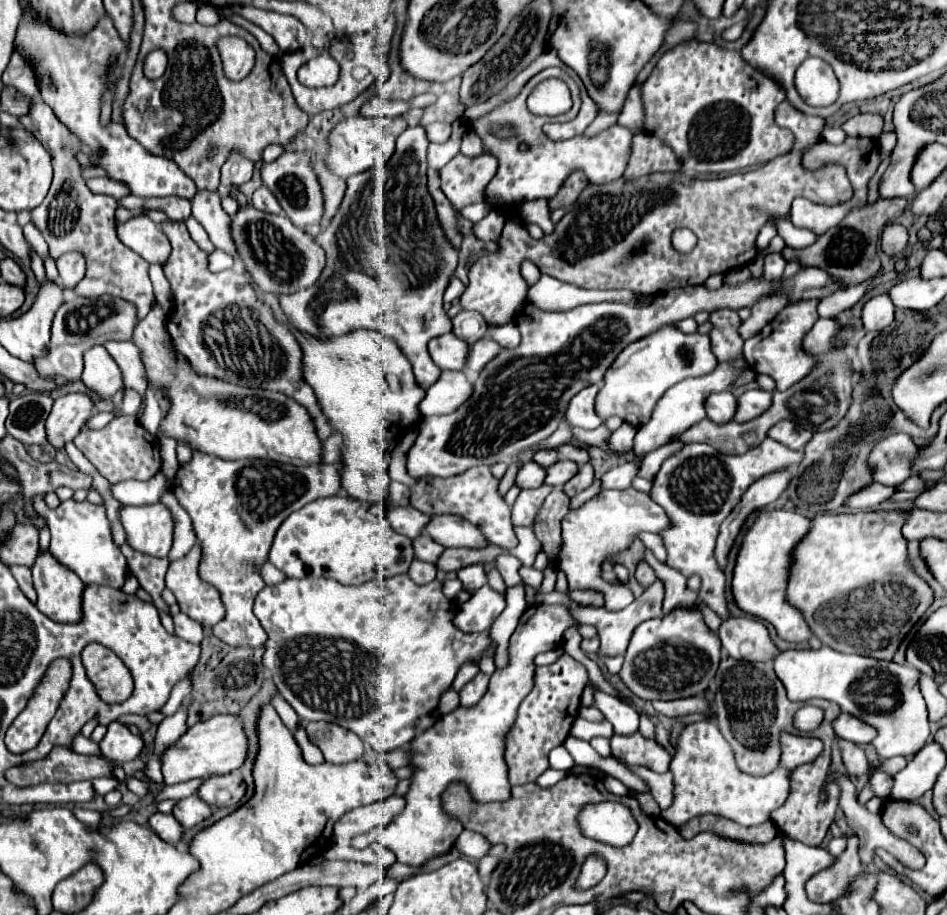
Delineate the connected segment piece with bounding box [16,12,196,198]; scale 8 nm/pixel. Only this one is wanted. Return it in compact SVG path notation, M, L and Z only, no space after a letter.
M26 12L22 24L18 26L16 46L20 46L30 60L34 60L42 100L50 104L58 120L72 128L72 132L78 134L86 146L102 152L100 158L92 158L94 166L102 166L110 178L126 182L134 196L194 198L194 182L172 160L146 152L126 132L126 128L116 122L100 126L100 104L106 90L106 72L112 66L114 56L118 58L124 52L122 40L118 40L118 32L114 32L106 16L96 24L90 34L68 36L52 30L48 24L38 20L34 12Z

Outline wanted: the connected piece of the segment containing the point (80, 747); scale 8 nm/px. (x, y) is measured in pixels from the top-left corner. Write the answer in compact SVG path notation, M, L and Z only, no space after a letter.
M80 732L74 736L74 740L72 740L72 748L76 750L76 752L82 752L82 754L98 754L100 756L100 752L98 752L98 744L94 744L90 738L84 738Z

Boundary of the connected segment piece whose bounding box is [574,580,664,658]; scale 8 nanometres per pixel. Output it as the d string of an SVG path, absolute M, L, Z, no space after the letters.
M656 580L640 598L636 598L628 608L624 610L618 610L618 612L610 612L606 608L588 608L588 606L582 606L582 608L576 608L574 610L574 616L578 616L578 620L582 620L582 624L594 624L598 626L598 634L600 634L600 650L598 650L598 656L602 658L610 658L610 656L622 656L626 652L626 646L630 642L630 636L634 632L636 626L640 626L642 622L650 620L650 618L658 618L662 616L662 582Z

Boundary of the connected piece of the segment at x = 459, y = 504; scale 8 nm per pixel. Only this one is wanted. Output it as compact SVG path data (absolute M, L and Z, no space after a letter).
M470 468L462 476L454 476L450 480L438 480L438 478L426 478L420 480L416 486L412 486L412 506L438 506L438 508L418 508L426 514L458 514L466 516L466 520L474 520L482 532L486 532L486 540L490 544L496 544L500 548L512 550L518 540L514 534L514 526L510 520L510 506L504 502L504 496L498 492L500 480L492 476L490 468Z

